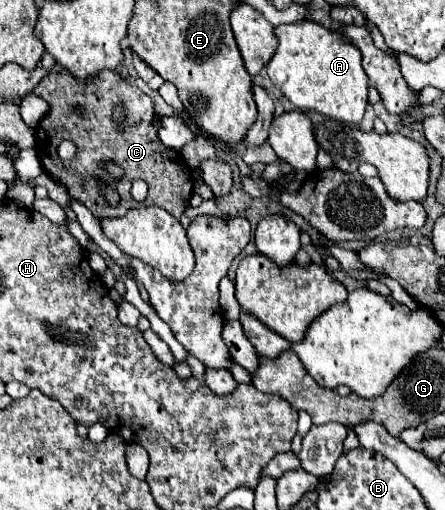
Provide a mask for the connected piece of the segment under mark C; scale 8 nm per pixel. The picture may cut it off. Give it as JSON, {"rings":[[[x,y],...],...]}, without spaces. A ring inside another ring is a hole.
{"rings":[[[61,71],[45,75],[33,93],[49,103],[49,113],[35,127],[35,151],[41,159],[45,173],[61,185],[65,185],[69,195],[75,201],[83,203],[97,219],[115,219],[119,215],[125,215],[131,207],[137,207],[137,203],[129,199],[133,179],[145,179],[149,185],[149,195],[141,205],[163,207],[175,219],[181,219],[185,215],[185,209],[191,207],[193,195],[191,171],[177,151],[167,149],[163,147],[163,143],[159,143],[159,119],[163,117],[155,111],[153,101],[139,87],[125,83],[125,79],[115,71],[103,71],[87,83],[79,83],[67,71]],[[77,105],[85,109],[83,115],[77,115],[73,111]],[[115,105],[123,105],[127,109],[127,127],[123,133],[119,133],[111,121]],[[63,139],[69,139],[77,145],[77,157],[71,161],[63,161],[57,155],[57,147]],[[109,163],[119,165],[125,171],[125,175],[121,179],[111,177],[111,173],[105,169]],[[95,175],[115,185],[115,189],[121,195],[119,207],[111,209],[103,201],[93,181]]]}

